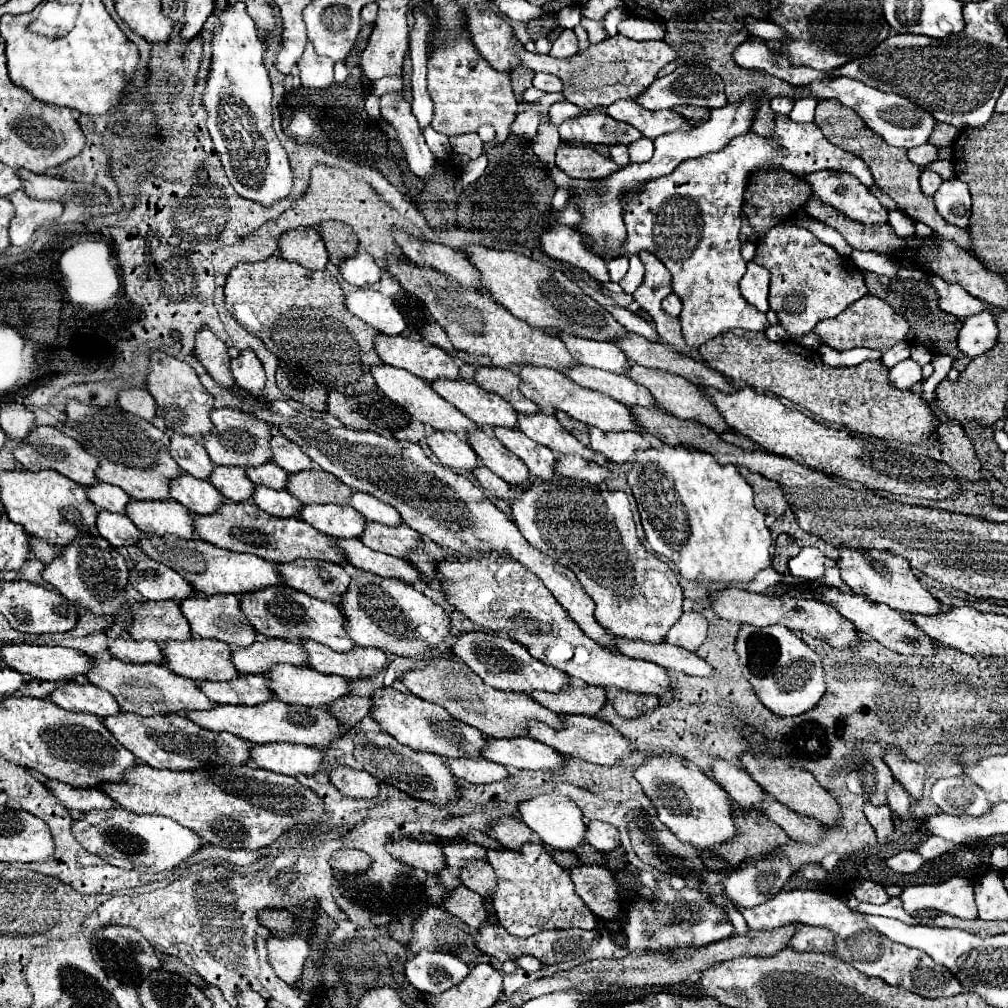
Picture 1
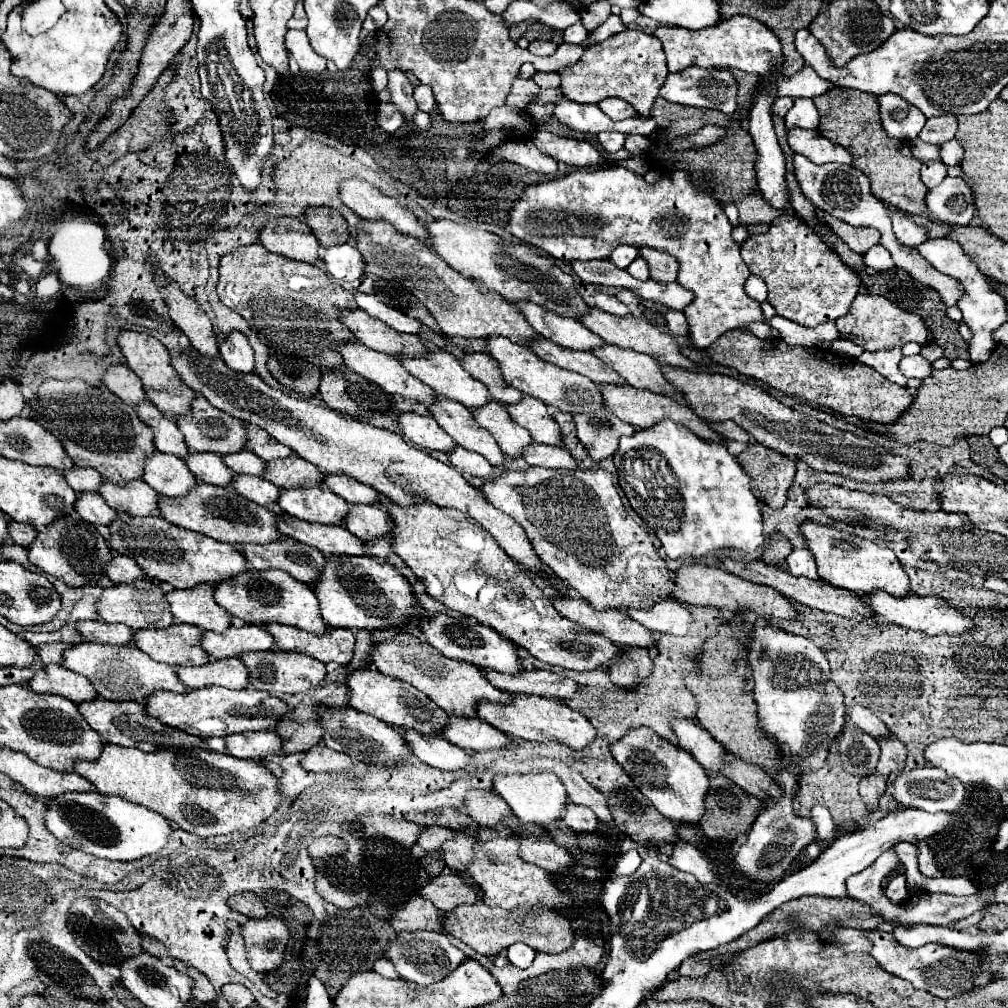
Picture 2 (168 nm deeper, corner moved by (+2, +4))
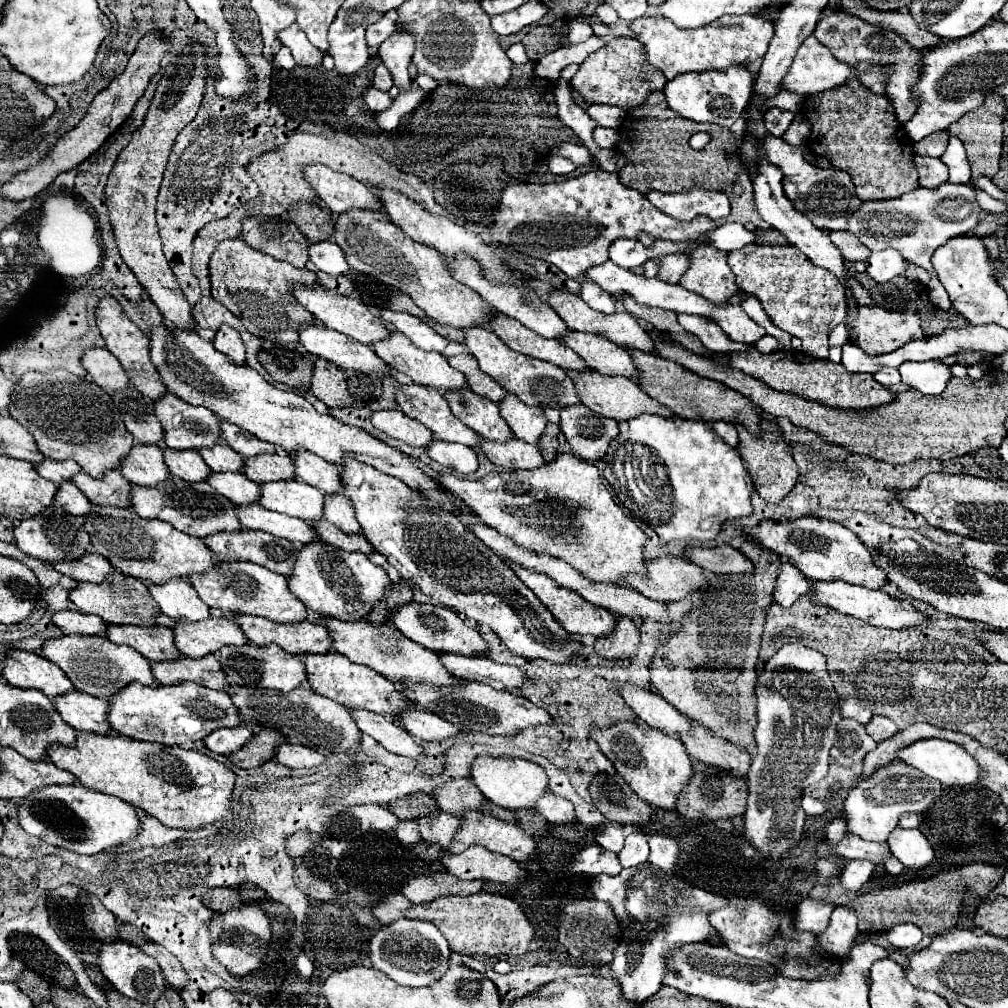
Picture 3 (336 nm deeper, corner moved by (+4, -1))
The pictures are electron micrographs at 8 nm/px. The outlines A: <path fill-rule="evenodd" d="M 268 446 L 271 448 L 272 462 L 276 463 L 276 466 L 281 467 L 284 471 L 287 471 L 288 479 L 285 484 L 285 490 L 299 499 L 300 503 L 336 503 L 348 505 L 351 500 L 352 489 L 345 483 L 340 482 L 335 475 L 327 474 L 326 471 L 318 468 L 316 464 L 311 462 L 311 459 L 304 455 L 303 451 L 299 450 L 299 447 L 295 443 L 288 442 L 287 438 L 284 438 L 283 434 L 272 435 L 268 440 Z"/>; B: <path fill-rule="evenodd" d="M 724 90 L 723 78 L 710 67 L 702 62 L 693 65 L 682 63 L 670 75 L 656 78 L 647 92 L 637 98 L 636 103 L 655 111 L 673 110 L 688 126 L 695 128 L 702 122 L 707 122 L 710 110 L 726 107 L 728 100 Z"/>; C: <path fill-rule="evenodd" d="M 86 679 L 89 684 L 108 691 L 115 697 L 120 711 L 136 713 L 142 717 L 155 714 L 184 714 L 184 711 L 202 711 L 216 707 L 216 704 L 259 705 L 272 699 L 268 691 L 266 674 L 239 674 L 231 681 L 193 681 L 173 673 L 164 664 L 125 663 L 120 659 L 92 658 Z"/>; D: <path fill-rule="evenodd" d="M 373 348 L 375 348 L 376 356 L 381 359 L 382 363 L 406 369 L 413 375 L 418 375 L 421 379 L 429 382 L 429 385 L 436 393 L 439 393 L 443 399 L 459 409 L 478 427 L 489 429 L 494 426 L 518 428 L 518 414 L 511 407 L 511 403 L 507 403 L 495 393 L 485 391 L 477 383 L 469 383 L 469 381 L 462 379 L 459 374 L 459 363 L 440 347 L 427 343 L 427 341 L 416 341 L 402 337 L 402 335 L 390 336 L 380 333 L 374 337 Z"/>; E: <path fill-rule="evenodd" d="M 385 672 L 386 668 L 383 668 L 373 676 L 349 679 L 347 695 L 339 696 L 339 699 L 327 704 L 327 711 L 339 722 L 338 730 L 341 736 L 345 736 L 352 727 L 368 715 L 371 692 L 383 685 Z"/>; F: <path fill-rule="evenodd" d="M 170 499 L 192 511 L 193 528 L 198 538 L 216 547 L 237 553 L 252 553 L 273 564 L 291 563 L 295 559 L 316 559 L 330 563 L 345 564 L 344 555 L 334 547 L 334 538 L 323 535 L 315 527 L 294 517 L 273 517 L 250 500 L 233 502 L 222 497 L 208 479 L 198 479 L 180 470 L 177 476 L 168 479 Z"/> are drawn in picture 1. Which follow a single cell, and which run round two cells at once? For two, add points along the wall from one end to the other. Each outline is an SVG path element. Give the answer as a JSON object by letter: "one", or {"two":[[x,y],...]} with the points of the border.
{"A":{"two":[[316,467],[302,470],[288,474]]},"B":{"two":[[672,109],[678,105],[693,104],[706,107],[709,110]]},"C":{"two":[[196,682],[198,688],[215,704]]},"D":{"two":[[459,377],[439,377],[429,382]]},"E":"one","F":{"two":[[224,498],[211,514],[194,514]]}}

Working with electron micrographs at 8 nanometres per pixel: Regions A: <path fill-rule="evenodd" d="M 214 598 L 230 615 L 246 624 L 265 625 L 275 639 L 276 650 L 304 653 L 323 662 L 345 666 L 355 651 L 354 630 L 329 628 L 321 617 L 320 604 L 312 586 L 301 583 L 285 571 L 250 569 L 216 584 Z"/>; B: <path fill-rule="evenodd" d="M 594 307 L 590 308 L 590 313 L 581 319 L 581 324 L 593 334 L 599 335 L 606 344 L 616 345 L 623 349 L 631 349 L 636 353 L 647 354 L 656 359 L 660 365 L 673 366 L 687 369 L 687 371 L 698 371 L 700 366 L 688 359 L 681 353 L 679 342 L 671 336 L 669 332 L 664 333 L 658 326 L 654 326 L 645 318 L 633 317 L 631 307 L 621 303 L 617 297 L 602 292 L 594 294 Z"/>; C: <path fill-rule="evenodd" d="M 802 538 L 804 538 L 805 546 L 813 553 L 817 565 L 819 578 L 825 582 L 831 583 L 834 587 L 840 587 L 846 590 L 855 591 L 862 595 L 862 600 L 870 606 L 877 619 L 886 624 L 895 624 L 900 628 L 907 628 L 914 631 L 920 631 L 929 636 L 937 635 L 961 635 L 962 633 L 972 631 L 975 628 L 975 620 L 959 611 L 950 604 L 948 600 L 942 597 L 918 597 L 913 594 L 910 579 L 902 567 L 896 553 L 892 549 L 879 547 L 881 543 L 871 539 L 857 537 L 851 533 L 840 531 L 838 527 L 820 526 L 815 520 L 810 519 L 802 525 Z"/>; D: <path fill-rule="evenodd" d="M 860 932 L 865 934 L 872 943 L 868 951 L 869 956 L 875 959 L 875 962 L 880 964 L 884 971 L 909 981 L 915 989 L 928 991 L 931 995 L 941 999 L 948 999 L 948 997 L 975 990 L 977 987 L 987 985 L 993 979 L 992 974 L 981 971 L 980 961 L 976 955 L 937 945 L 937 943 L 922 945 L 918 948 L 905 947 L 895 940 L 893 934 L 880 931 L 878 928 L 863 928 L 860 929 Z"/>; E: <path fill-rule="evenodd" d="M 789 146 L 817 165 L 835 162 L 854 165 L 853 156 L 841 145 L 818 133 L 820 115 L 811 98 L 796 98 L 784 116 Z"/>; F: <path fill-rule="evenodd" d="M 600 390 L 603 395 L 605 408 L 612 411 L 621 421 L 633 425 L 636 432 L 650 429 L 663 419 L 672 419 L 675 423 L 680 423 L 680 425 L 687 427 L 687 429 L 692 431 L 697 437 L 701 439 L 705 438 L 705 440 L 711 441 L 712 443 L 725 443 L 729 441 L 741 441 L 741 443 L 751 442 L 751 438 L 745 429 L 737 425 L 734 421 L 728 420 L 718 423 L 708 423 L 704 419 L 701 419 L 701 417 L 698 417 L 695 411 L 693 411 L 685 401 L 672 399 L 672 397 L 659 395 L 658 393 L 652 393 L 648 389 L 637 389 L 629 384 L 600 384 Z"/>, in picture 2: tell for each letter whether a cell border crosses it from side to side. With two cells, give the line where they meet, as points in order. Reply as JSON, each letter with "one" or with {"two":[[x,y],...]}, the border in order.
{"A":{"two":[[267,624],[269,622],[276,622],[292,625],[313,633],[324,633],[329,628]]},"B":{"two":[[594,306],[617,316],[631,316]]},"C":{"two":[[912,593],[897,596],[884,590],[874,590],[862,596]]},"D":"one","E":{"two":[[788,130],[796,126],[800,126],[803,129],[817,130]]},"F":{"two":[[708,423],[716,432],[725,441]]}}

